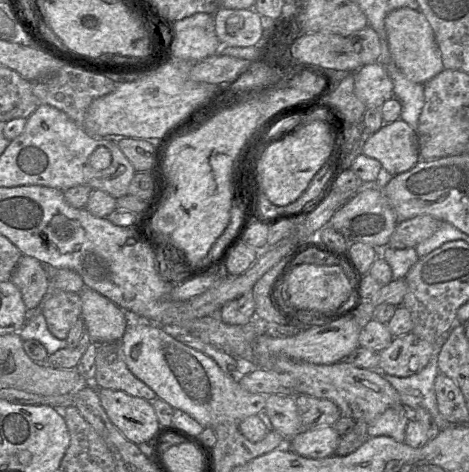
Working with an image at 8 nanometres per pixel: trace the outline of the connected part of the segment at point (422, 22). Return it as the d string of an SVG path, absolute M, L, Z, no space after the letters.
M403 7L391 11L385 18L385 30L394 63L409 80L424 84L444 69L433 30L420 10Z

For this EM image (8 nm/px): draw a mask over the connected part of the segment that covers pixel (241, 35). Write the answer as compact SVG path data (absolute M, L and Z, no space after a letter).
M219 8L213 15L215 33L222 46L250 47L261 44L265 35L262 17L253 9Z

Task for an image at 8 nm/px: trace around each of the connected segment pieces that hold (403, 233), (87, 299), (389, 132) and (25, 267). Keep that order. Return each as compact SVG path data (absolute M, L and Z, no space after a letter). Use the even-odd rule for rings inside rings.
M419 215L399 221L389 239L388 247L394 249L415 248L432 236L440 227L441 221L430 215Z
M84 287L79 292L81 318L85 330L96 344L119 342L126 329L126 312L98 292Z
M400 118L371 134L362 153L379 161L385 175L406 172L421 160L417 134Z
M21 255L10 281L20 290L27 310L38 307L50 283L41 262L26 255Z

